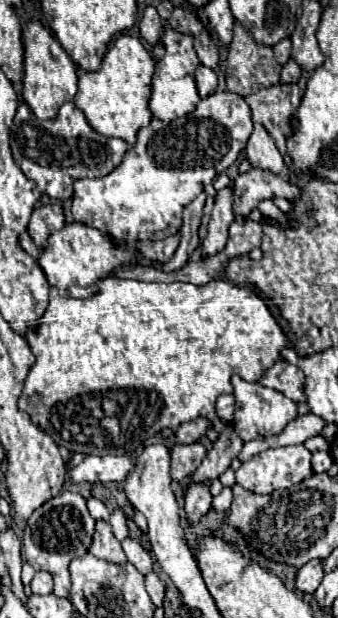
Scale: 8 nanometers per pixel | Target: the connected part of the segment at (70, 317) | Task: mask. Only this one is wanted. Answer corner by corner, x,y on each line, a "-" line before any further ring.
107,277
99,285
99,295
93,295
89,299
71,299
71,297
61,297
57,289
51,287
49,291
49,307
45,309
37,331
27,333
27,341
31,345
31,351
35,355
35,365
31,367
23,395
19,399
19,407
31,415
31,421
41,425
57,445
63,445
69,451
83,451
87,455
123,455
127,451
137,451
141,449
143,441
157,435
161,429
171,427
177,429
181,423
205,417
213,423
213,429
221,433
225,423
217,417
215,411
215,401
223,393
233,393
231,387
231,377
239,375
245,381
259,381
267,369
271,369
277,361
283,361
281,351
287,347
289,339
283,333
281,325
269,311
267,303
247,287
239,287
227,279
213,279
205,285
193,285
193,283
143,283
143,281
133,281
133,279
119,279
119,277

